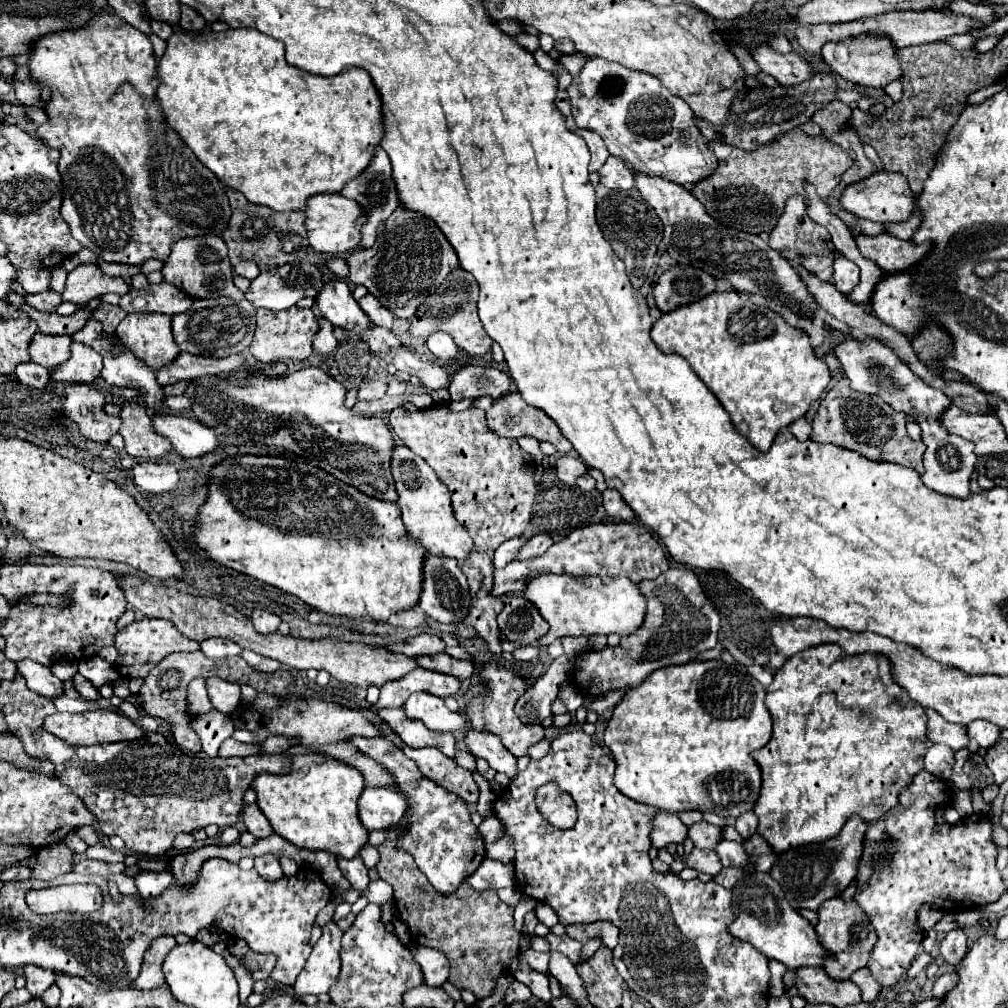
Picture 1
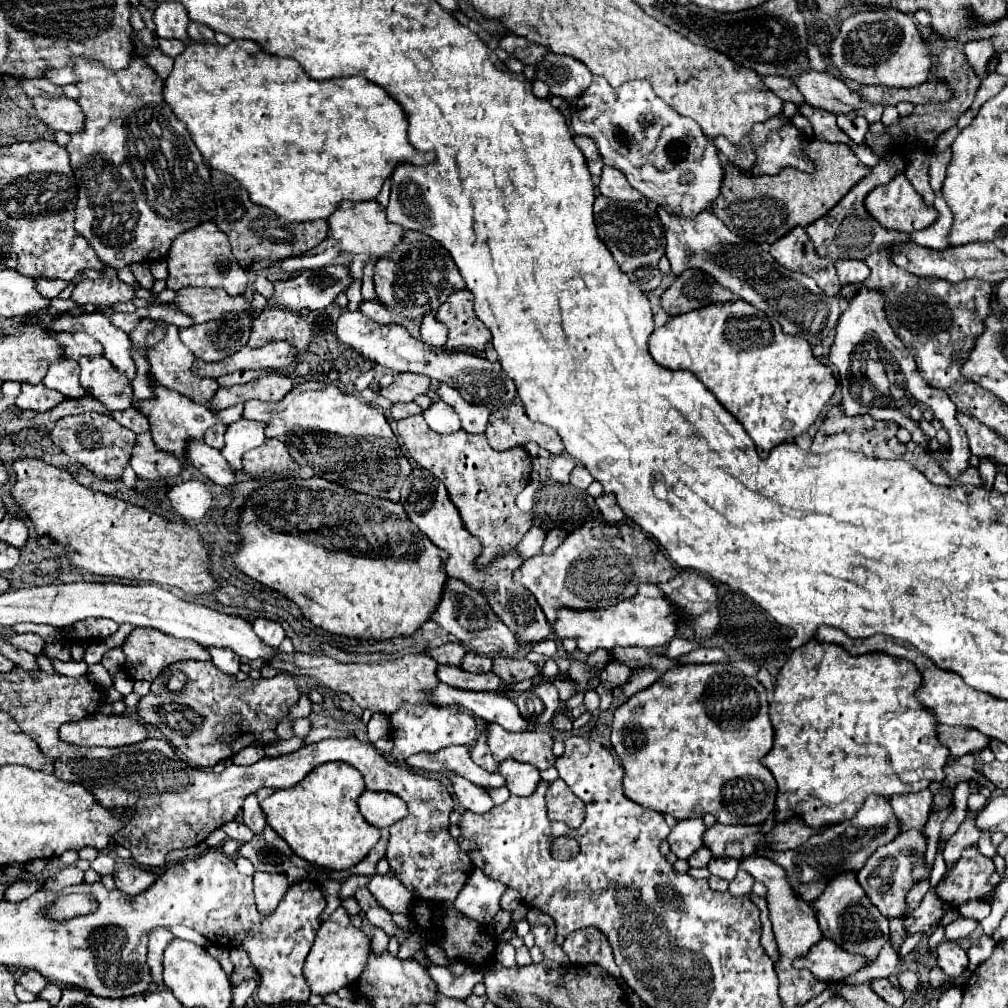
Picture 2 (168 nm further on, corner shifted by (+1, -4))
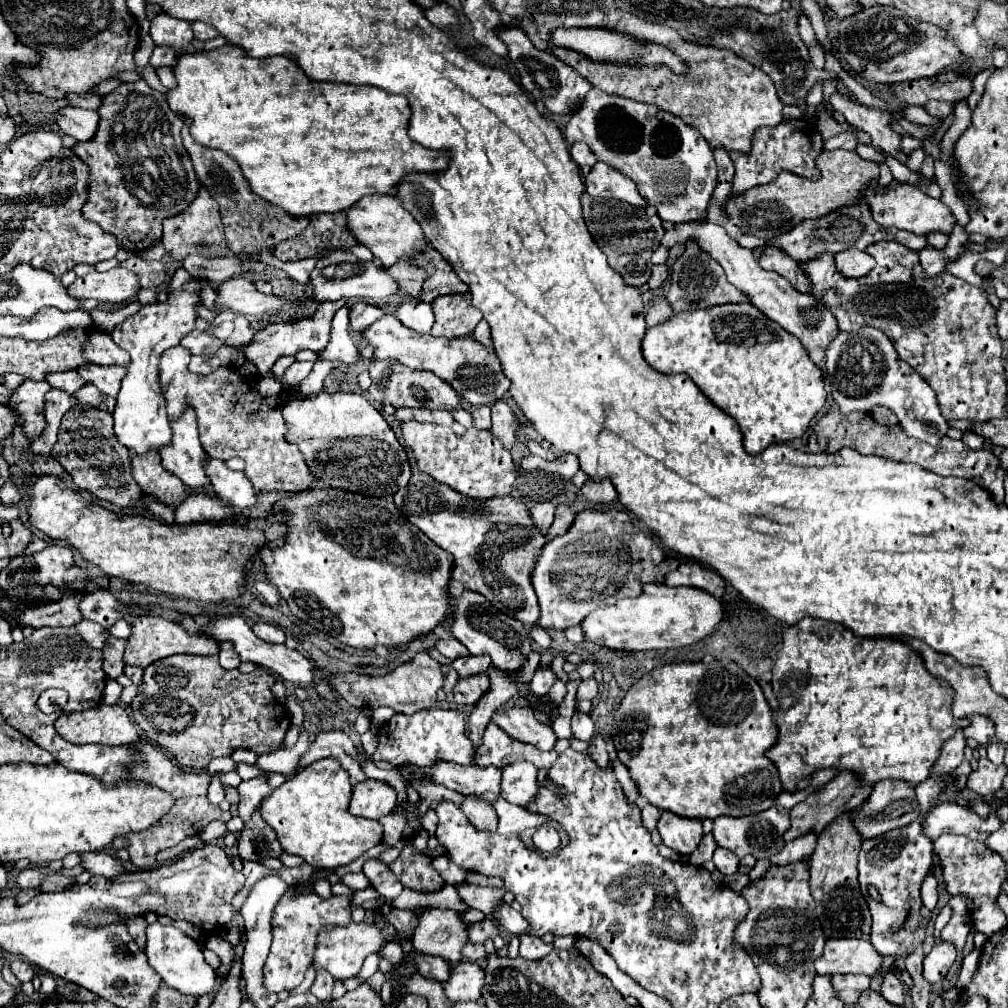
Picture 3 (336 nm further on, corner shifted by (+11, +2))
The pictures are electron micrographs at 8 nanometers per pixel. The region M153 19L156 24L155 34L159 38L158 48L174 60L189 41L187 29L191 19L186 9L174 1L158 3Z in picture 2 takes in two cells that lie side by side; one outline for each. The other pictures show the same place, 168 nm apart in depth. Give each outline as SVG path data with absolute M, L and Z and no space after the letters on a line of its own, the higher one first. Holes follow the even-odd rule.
M174 1L158 3L153 19L156 24L155 34L158 38L178 39L188 43L187 29L191 19L180 3Z
M159 38L158 41L158 48L160 48L160 51L162 51L164 55L172 57L173 60L177 57L177 55L180 55L180 53L184 51L185 46L186 43L179 41L178 39Z

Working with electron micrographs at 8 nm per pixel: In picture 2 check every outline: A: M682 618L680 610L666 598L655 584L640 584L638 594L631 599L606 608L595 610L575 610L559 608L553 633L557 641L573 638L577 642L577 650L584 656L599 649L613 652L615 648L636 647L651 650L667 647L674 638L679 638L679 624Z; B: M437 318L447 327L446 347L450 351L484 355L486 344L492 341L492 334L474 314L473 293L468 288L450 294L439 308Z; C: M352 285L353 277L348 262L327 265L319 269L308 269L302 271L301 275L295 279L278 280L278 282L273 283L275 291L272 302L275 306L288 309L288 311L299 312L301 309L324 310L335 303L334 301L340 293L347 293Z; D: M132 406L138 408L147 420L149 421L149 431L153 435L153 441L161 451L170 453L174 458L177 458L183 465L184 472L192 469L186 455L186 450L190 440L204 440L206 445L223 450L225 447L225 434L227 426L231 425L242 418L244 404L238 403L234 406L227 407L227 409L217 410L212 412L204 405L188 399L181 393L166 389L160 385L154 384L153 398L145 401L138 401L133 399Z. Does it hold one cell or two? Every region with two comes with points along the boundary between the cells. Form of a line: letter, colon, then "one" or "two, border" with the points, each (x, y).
A: one
B: one
C: one
D: two, border (227, 425), (220, 421), (214, 423), (202, 435), (203, 439)

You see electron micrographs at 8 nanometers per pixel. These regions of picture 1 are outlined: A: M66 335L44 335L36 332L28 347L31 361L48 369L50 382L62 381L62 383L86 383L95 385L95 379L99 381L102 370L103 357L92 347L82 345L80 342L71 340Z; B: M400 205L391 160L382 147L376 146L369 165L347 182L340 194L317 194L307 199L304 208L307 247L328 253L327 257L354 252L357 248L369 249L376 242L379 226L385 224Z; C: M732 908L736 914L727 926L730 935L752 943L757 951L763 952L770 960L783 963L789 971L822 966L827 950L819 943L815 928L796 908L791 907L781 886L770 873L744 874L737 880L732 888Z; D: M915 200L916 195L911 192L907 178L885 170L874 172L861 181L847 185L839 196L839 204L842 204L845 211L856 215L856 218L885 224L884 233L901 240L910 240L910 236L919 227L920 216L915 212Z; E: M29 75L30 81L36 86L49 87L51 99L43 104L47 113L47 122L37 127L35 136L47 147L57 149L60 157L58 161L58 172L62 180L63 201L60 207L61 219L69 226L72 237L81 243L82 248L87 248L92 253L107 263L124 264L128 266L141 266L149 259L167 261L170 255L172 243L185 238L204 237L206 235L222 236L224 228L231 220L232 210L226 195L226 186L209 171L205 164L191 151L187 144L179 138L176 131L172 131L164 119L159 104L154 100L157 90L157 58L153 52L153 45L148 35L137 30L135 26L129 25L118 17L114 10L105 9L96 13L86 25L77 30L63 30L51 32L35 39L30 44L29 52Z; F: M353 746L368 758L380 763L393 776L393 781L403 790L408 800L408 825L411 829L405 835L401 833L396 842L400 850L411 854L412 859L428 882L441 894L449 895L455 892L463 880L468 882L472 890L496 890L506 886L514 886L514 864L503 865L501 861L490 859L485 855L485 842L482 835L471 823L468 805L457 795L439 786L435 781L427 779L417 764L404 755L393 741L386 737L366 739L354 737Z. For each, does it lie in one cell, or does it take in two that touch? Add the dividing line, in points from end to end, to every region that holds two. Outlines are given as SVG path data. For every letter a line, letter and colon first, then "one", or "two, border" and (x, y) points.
A: two, border (72, 341), (69, 346), (69, 355), (66, 359), (48, 370)
B: two, border (339, 194), (351, 198), (365, 211), (359, 232), (358, 247)
C: one
D: two, border (914, 212), (898, 223), (888, 222), (885, 224)
E: one
F: two, border (485, 856), (478, 867), (465, 879)

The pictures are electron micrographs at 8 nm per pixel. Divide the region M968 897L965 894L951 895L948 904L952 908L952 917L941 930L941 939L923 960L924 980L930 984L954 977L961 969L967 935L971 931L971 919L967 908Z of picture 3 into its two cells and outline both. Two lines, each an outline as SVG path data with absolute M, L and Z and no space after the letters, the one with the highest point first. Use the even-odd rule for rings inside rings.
M965 894L951 895L948 904L952 908L952 917L946 927L941 930L941 940L954 945L957 952L955 963L951 967L950 977L954 977L961 969L967 935L971 931L971 919L967 908L968 897Z
M941 939L938 940L923 960L924 980L934 984L949 977L956 958L957 952L954 945Z

